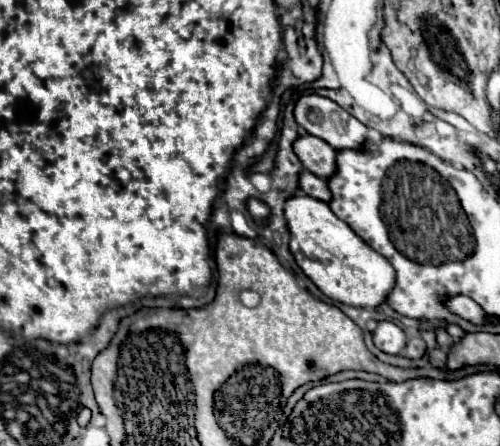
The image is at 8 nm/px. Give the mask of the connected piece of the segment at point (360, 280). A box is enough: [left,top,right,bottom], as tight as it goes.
[286,192,396,308]

